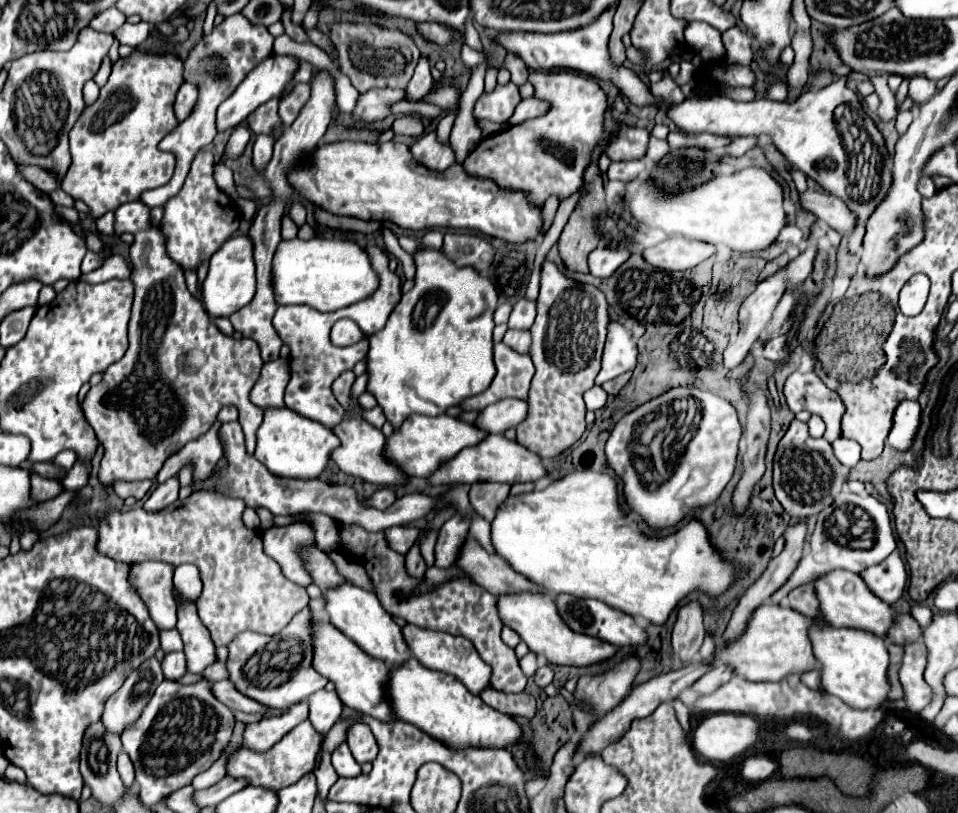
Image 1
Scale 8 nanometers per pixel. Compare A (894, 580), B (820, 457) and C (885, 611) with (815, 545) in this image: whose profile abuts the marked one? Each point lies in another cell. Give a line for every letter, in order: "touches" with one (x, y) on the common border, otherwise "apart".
A: touches (877, 563)
B: touches (831, 503)
C: touches (834, 570)

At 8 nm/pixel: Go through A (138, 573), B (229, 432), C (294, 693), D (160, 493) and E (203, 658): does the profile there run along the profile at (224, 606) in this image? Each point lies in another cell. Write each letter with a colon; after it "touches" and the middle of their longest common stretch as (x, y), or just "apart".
A: touches (154, 560)
B: touches (216, 493)
C: touches (268, 634)
D: touches (160, 509)
E: touches (205, 626)

